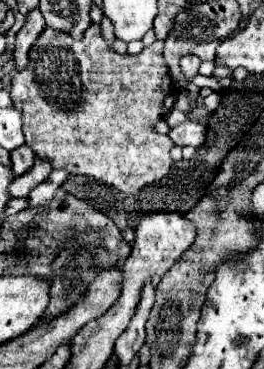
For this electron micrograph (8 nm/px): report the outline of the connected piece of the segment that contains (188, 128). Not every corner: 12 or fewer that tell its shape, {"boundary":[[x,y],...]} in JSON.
{"boundary":[[182,122],[170,130],[176,146],[200,148],[206,126]]}

